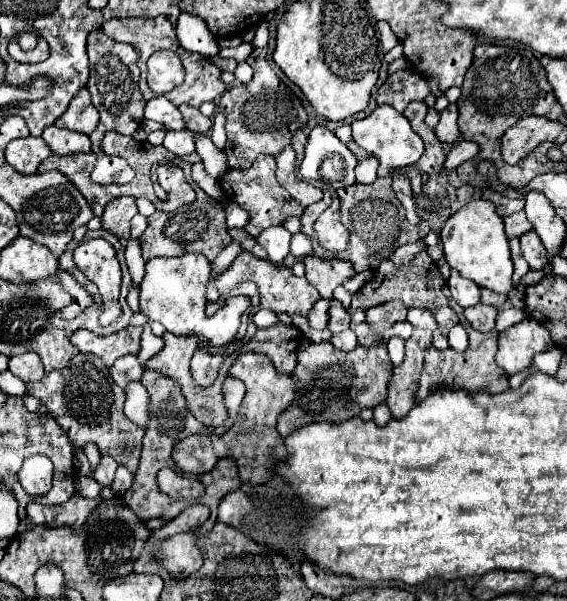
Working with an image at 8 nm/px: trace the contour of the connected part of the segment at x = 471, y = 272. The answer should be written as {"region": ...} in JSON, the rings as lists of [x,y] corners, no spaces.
{"region":[[[484,199],[468,201],[446,221],[444,229],[440,231],[440,241],[448,265],[462,277],[472,279],[478,287],[486,287],[496,293],[508,293],[512,289],[512,259],[508,237],[494,203]]]}

